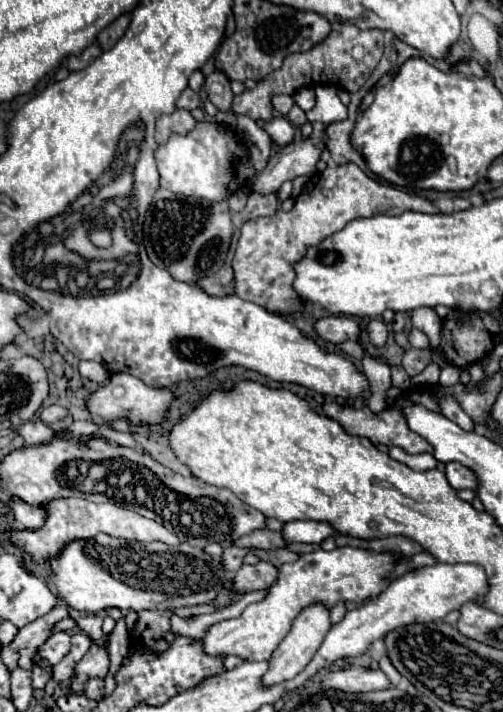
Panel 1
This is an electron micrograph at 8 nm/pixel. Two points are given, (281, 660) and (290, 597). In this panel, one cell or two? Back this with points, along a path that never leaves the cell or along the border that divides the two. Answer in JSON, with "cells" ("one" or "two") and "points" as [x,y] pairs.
{"cells":"two","points":[[268,662],[280,641],[290,631],[296,617],[306,607],[320,604],[330,610]]}

